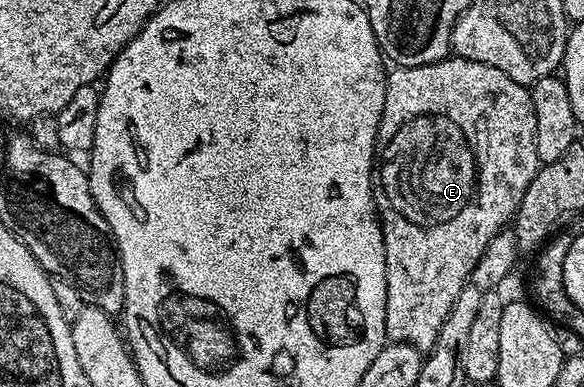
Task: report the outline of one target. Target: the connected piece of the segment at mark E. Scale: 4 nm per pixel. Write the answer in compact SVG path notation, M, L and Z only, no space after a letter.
M447 56L440 59L439 62L433 62L432 64L424 64L423 66L400 66L391 69L389 73L387 73L384 112L380 116L378 145L376 147L376 205L378 207L378 216L382 223L382 235L384 236L384 256L386 257L386 337L390 342L407 342L409 346L415 346L417 350L423 352L428 352L434 347L436 340L440 336L440 324L444 324L448 312L452 312L452 304L456 300L456 296L460 296L464 284L470 280L472 268L476 268L480 256L484 256L484 248L488 248L492 236L496 236L503 228L511 225L514 215L518 213L520 200L524 196L528 184L532 184L532 180L538 174L539 169L540 163L536 156L536 112L532 104L532 96L527 87L521 86L516 80L512 80L512 76L504 76L504 72L500 72L500 68L492 68L492 64L480 64L476 60Z

